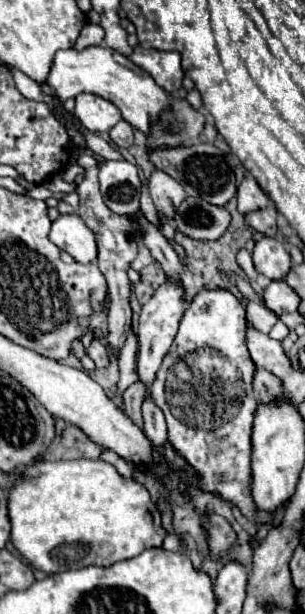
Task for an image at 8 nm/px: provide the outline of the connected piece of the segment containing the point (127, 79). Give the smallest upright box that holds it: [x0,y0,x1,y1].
[46,46,172,134]

